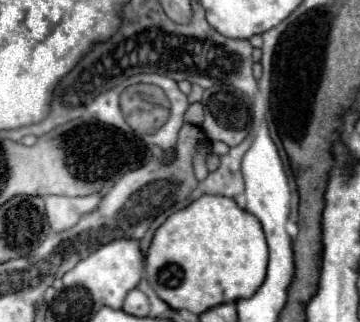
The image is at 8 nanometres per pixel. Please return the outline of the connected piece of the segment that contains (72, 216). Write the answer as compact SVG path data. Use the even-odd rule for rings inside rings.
M49 195L45 197L45 209L47 209L47 219L51 225L51 231L67 231L79 223L79 219L95 207L99 207L101 195L85 195L85 197L57 197Z

